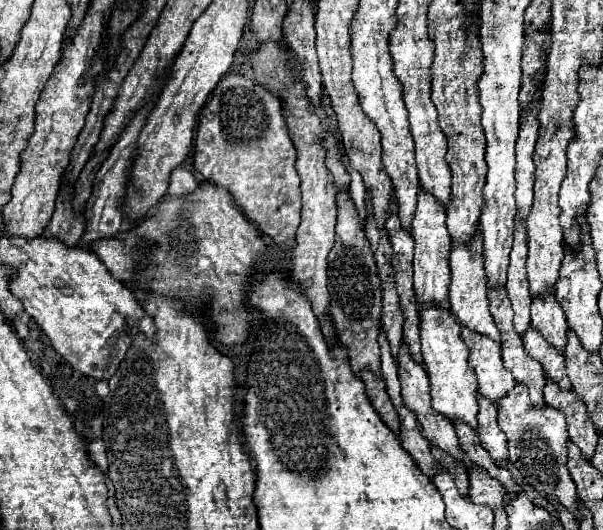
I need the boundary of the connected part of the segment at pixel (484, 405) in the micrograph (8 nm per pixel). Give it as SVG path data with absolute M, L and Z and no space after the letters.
M478 394L478 428L476 428L476 434L480 438L480 444L482 448L486 448L490 452L490 456L500 462L500 460L506 460L508 458L508 450L506 450L506 438L498 426L498 420L496 420L496 406Z

